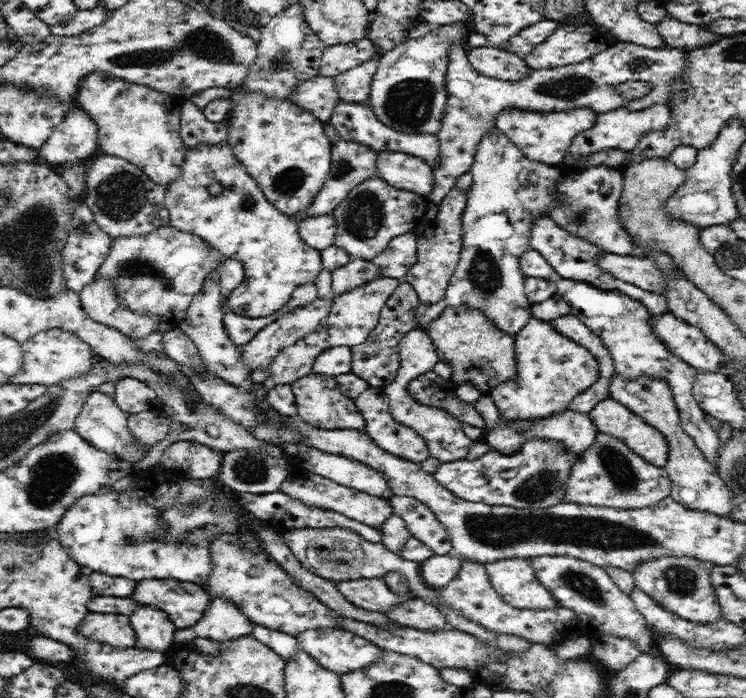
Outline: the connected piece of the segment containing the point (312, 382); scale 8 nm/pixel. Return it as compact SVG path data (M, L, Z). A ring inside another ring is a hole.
M312 372L307 376L294 380L291 384L296 401L298 401L297 417L318 430L357 430L367 434L368 421L356 404L340 387L339 378Z

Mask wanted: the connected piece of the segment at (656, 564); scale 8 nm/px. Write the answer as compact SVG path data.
M663 554L658 558L650 557L642 559L640 562L635 562L629 568L629 571L633 576L635 587L652 595L658 602L663 603L665 607L668 607L674 613L684 618L692 619L694 622L711 623L721 617L720 603L716 594L714 579L712 579L712 568L715 565L713 562L692 555Z

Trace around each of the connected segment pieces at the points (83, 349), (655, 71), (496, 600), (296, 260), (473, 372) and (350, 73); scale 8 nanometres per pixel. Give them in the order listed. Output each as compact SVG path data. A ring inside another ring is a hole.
M52 328L42 330L37 334L28 336L24 342L20 342L21 364L8 383L16 385L28 384L56 384L62 378L72 378L73 375L82 374L88 370L94 353L91 347L76 337L72 332Z
M614 41L606 50L600 51L596 56L588 58L580 64L558 66L550 70L534 70L530 78L522 82L502 82L480 75L469 65L466 45L456 46L452 50L451 64L448 66L447 87L448 105L444 114L443 125L437 134L437 155L429 164L432 171L432 188L427 197L433 205L439 205L444 200L445 194L458 181L463 174L470 173L472 164L480 142L496 129L496 122L500 114L506 110L520 110L524 113L561 114L565 111L587 109L596 113L609 112L614 108L628 106L629 110L643 110L652 104L665 104L664 99L669 93L669 80L679 73L685 57L684 51L672 48L647 47L628 41ZM641 81L648 83L647 91L635 97L628 98L624 95L623 86L628 82Z
M464 559L463 569L460 570L458 578L450 583L442 590L442 601L450 602L452 607L464 611L466 617L472 617L481 625L486 625L500 633L519 634L535 643L542 643L551 647L554 643L567 638L580 624L577 614L558 602L545 609L519 609L504 602L504 599L492 589L485 571L485 565L478 562Z
M199 142L187 147L184 151L184 156L182 162L180 163L179 169L177 170L176 176L165 186L165 205L169 210L170 225L175 226L177 229L196 233L198 236L205 238L206 241L210 241L216 249L220 250L225 259L227 258L237 258L244 262L244 267L246 267L246 276L242 281L242 284L233 290L228 297L227 305L231 311L239 316L246 316L249 318L261 318L273 314L274 312L282 309L287 303L292 291L299 284L314 281L320 270L322 270L321 253L318 250L310 248L300 237L298 232L297 219L295 217L290 217L283 210L276 208L276 205L266 195L260 187L260 183L256 181L256 178L252 176L244 166L243 162L236 157L234 149L229 145L228 142Z
M467 305L448 306L427 331L434 340L440 360L452 365L452 379L457 383L472 378L475 384L481 380L485 388L491 390L519 378L515 335L496 326L484 312Z
M372 58L335 76L336 90L342 102L352 102L360 105L368 104L372 92L372 82L378 72L379 59Z

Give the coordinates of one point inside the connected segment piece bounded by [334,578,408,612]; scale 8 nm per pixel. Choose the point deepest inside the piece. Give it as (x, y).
(371, 593)

